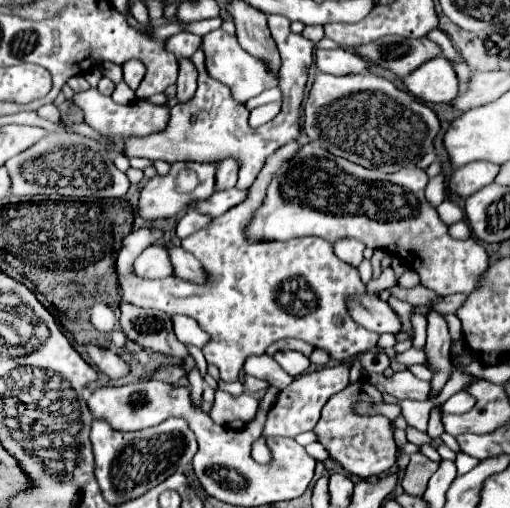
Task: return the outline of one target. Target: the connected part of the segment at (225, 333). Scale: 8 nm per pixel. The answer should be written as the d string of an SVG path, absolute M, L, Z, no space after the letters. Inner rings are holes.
M290 141L280 147L272 157L268 157L264 169L248 189L248 197L240 205L220 217L214 217L210 227L204 227L182 241L182 247L202 261L202 269L206 271L204 283L184 281L174 275L150 281L132 273L132 261L148 245L160 239L160 231L138 229L130 233L122 241L122 249L116 259L122 301L136 307L160 309L168 315L188 315L196 319L200 329L210 335L202 353L208 363L214 363L220 369L220 379L224 381L236 381L248 355L262 355L270 343L284 337L302 339L314 349L326 351L330 359L336 361L348 361L362 351L374 349L378 339L376 333L356 325L346 311L344 299L350 293L366 291L366 285L362 283L356 267L334 255L330 241L324 241L322 237L298 237L290 241L244 243L242 229L250 219L250 213L262 203L270 177L284 161L294 157L300 147L300 141ZM286 281L296 283L292 285L296 291L288 291L288 309L280 299L280 291Z

